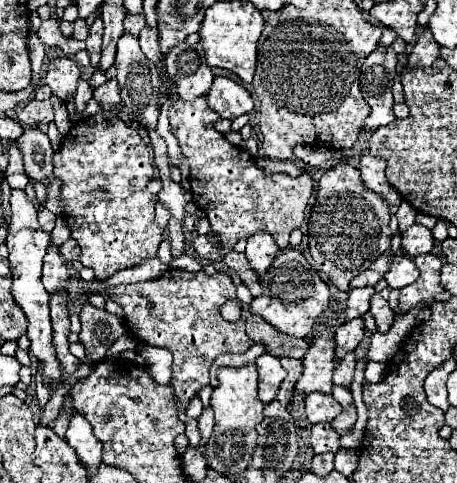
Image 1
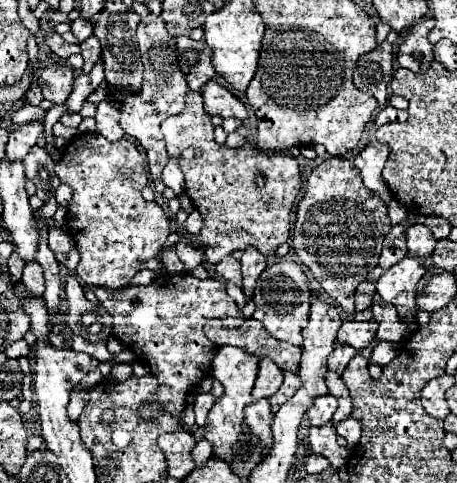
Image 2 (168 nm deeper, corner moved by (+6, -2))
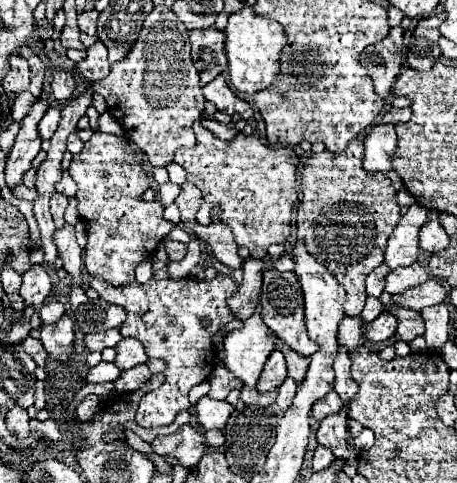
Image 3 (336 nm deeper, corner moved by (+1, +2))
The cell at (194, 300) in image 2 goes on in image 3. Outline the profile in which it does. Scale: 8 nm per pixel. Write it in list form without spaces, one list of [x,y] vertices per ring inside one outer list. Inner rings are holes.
[[[218,274],[214,280],[196,280],[190,276],[180,280],[150,278],[150,282],[146,284],[128,282],[124,286],[112,286],[106,280],[92,278],[90,286],[102,300],[120,304],[126,310],[126,320],[120,326],[120,334],[124,338],[140,340],[150,358],[160,358],[166,362],[166,380],[158,390],[142,396],[136,410],[136,422],[144,428],[172,424],[180,410],[190,408],[190,388],[208,380],[214,366],[220,362],[218,352],[212,344],[212,336],[234,318],[226,300],[236,292],[236,282],[230,276]],[[204,320],[208,320],[210,324],[202,326]]]

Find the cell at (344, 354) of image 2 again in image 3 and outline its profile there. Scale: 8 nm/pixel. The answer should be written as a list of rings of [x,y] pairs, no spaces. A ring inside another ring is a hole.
[[[344,316],[340,322],[340,330],[338,330],[338,344],[342,348],[346,348],[348,352],[356,350],[362,344],[362,318],[350,318]]]

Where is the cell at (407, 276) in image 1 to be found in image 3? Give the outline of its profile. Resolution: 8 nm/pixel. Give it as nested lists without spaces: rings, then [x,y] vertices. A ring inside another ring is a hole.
[[[414,262],[410,266],[396,268],[386,276],[386,292],[398,294],[398,292],[404,292],[412,286],[418,286],[418,284],[426,282],[428,278],[430,278],[428,270],[420,262]]]

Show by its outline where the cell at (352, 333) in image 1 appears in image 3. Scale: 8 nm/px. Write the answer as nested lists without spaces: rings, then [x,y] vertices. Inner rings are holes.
[[[380,314],[376,320],[364,326],[364,338],[368,342],[382,342],[394,336],[394,330],[396,330],[396,318],[390,314]]]

